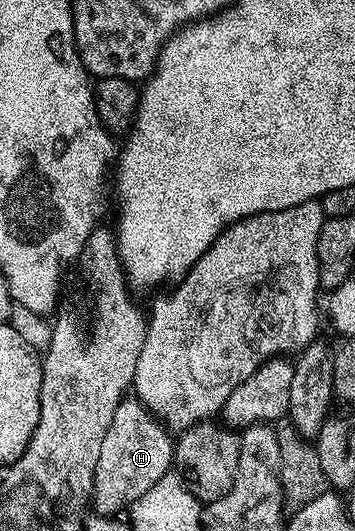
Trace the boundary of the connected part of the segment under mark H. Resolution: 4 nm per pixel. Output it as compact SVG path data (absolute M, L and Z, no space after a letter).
M127 397L116 408L108 432L104 432L104 444L100 444L100 460L96 460L94 473L95 493L101 494L108 482L110 505L123 506L123 508L133 506L136 500L140 500L140 496L144 496L144 492L148 492L148 488L152 488L152 484L156 484L156 480L160 480L160 476L171 473L174 466L174 443L175 439L162 419L156 417L137 397Z

